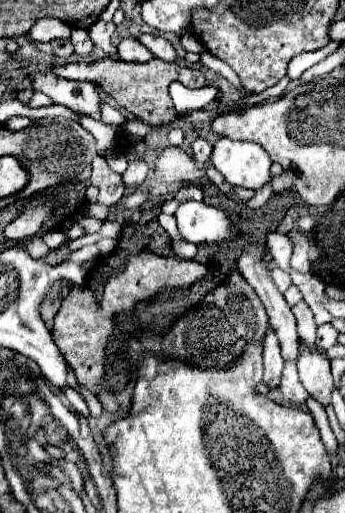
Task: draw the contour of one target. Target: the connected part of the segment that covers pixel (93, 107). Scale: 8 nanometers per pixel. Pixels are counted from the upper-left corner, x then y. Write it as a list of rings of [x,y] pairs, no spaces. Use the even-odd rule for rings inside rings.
[[[28,64],[26,74],[34,82],[34,92],[48,94],[54,104],[62,104],[78,114],[90,116],[94,120],[102,120],[100,114],[100,94],[94,82],[74,82],[58,78],[56,74],[46,74],[48,66],[44,64]]]

